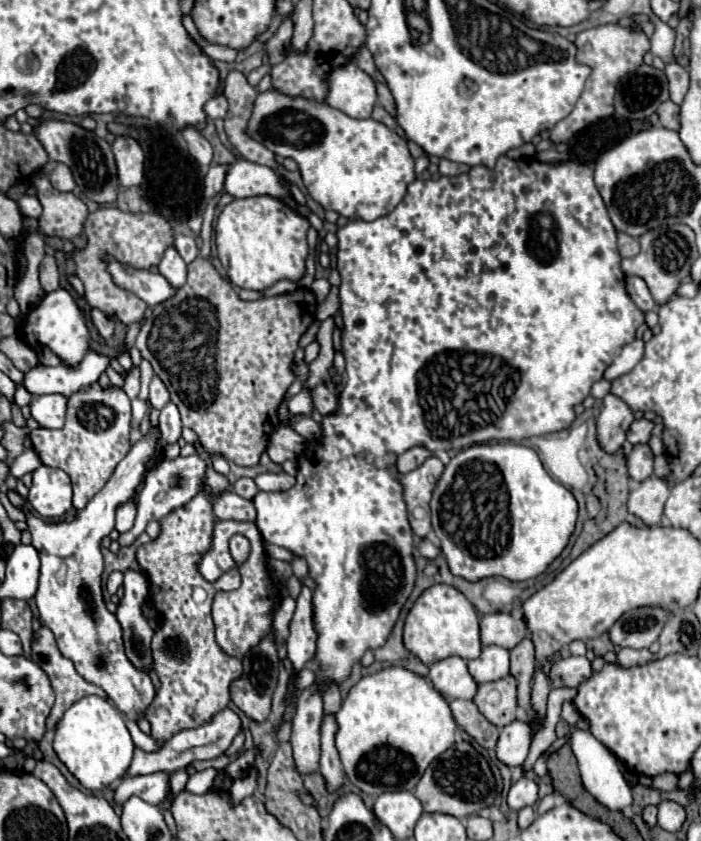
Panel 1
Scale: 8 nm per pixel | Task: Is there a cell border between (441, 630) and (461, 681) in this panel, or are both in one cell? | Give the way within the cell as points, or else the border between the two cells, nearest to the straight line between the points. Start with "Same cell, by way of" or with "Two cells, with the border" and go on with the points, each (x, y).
Two cells, with the border (426, 668), (428, 668), (431, 664), (438, 662), (439, 660), (449, 658), (449, 656), (461, 656), (461, 658), (464, 658), (468, 661)

